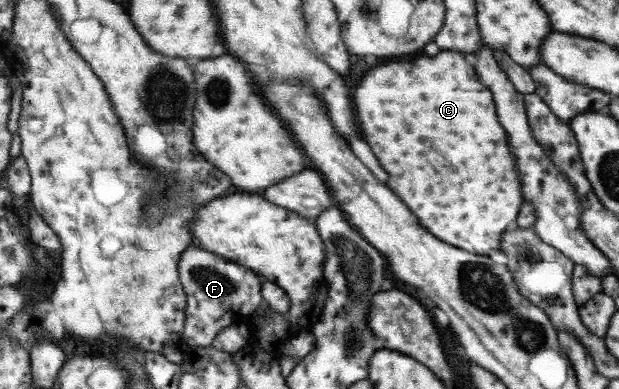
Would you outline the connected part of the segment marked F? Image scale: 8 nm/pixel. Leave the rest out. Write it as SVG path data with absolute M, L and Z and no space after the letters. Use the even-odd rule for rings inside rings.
M191 246L179 261L179 273L188 295L183 339L189 348L209 347L216 343L216 335L238 321L245 321L266 300L262 296L262 278L250 267L232 263L225 258Z

